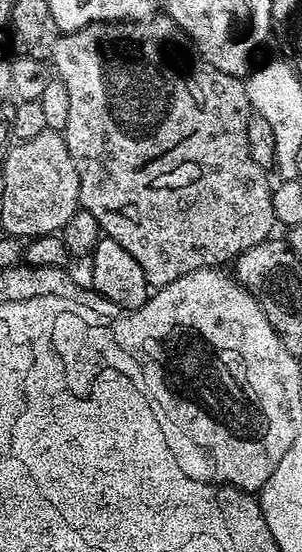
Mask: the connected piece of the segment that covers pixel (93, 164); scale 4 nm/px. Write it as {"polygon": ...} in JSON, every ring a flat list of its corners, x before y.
{"polygon":[[155,16,148,20,148,34,150,34,150,46,148,48,150,50,146,50,146,52,150,54,150,78,142,80,138,90,128,92,122,98,118,98,118,102,116,102,118,110,114,110,112,106,104,108,104,104,100,102,100,56,106,50,104,48,106,32,114,32,116,44,124,44,124,46,120,46,120,52,136,48,136,46,128,46,132,42,128,42,126,36,134,36,134,34,128,34,128,30,124,30,124,22,97,22,91,26,80,28,75,34,65,35,62,41,65,48,64,55,56,64,57,73,64,79,68,88,68,104,70,107,68,108,68,124,64,131,64,137,68,152,71,153,72,161,76,164,76,171,79,173,81,209,92,212,92,216,96,216,103,235,116,240,125,250,132,252,136,264,140,264,140,268,144,268,144,276,150,281,151,287,154,288,172,284,197,270,225,267,227,264,233,263,248,248,267,241,273,235,270,233,273,232,274,226,276,227,274,190,272,189,272,182,270,186,269,180,266,179,267,171,260,164,256,164,249,148,248,124,252,117,252,111,249,98,246,95,245,81,239,75,229,74,220,68,216,68,205,57,195,53,193,49,190,49,191,51,185,50,178,43,179,35,176,33,176,27,169,17]]}

